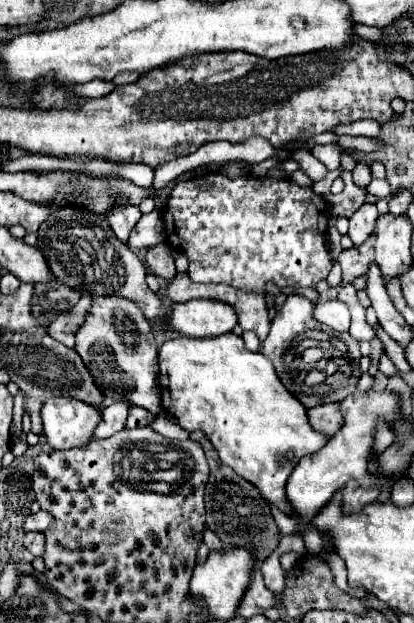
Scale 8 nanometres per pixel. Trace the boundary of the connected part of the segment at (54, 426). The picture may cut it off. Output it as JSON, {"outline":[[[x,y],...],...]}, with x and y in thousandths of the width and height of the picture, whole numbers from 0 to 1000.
{"outline":[[[126,639],[97,658],[106,700],[135,722],[164,722],[213,713],[242,677],[242,658],[184,639]]]}

